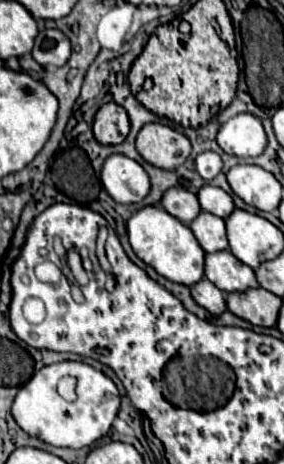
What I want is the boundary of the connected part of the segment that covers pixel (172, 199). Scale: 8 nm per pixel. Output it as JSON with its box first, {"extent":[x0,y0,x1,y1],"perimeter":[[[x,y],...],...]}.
{"extent":[161,187,201,225],"perimeter":[[[171,187],[171,189],[167,189],[165,195],[163,195],[161,205],[163,205],[163,209],[169,215],[177,217],[185,225],[189,225],[201,213],[197,197],[191,191],[183,189],[183,187]]]}

